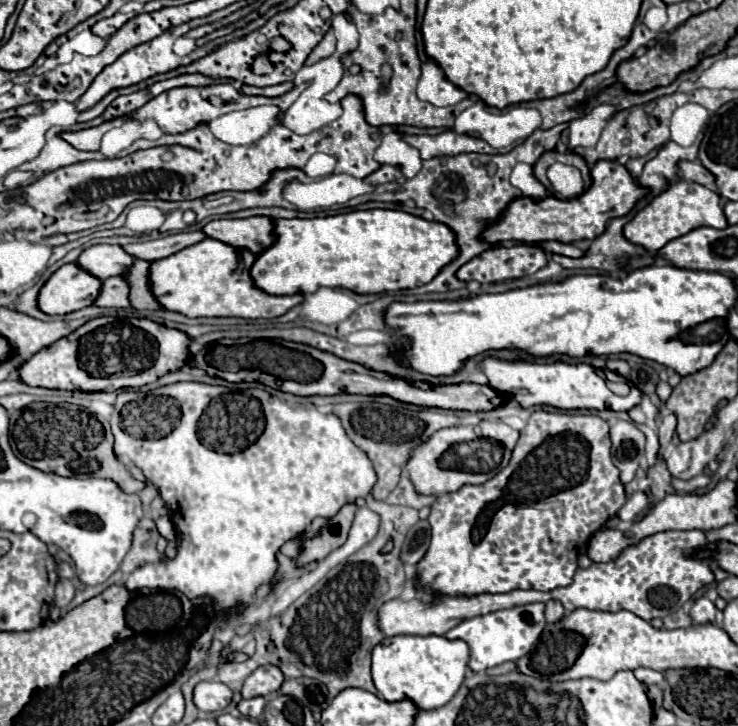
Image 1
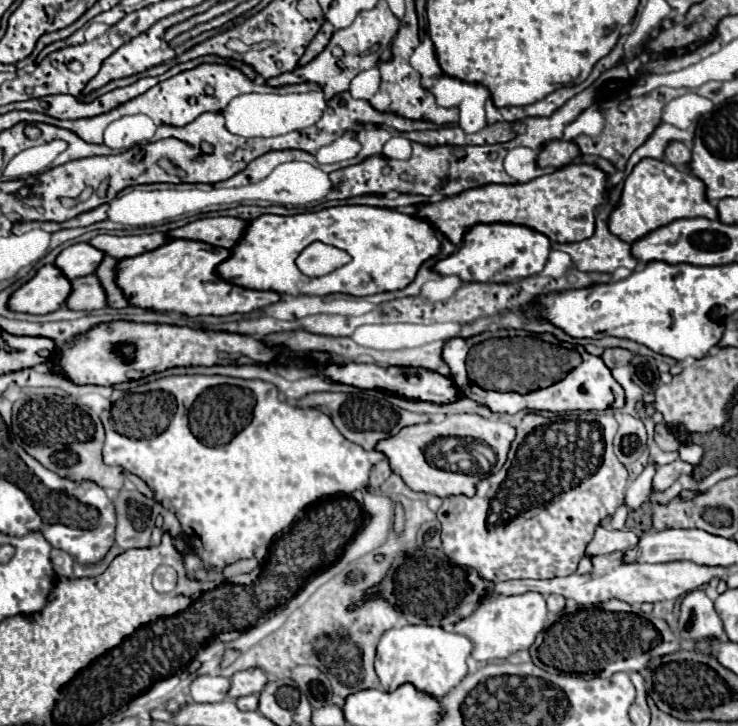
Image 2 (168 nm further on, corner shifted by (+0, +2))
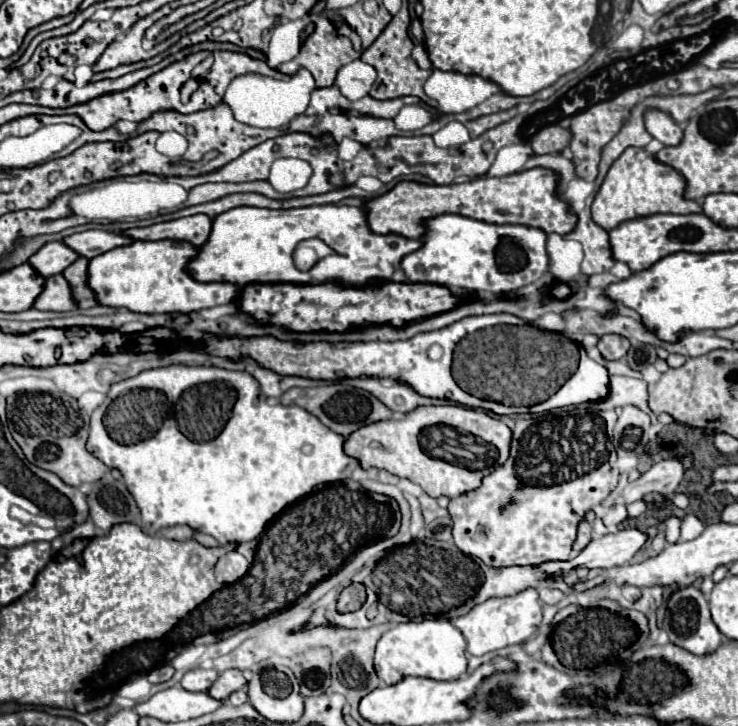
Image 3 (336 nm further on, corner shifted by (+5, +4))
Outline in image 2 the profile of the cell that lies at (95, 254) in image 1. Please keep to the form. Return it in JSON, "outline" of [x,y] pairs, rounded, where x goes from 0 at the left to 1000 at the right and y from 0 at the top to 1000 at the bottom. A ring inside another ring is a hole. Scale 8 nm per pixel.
{"outline":[[[103,335],[89,340],[73,360],[73,365],[87,376],[87,382],[92,384],[103,384],[103,382],[114,382],[114,379],[125,379],[130,373],[130,368],[136,365],[141,348],[127,343],[119,335]]]}

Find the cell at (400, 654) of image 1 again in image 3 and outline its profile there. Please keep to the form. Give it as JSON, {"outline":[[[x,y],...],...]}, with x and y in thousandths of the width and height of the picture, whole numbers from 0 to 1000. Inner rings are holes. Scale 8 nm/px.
{"outline":[[[606,853],[541,858],[533,866],[522,869],[514,880],[511,897],[508,897],[508,924],[511,924],[511,933],[524,944],[535,944],[551,930],[579,933],[592,938],[622,935],[633,921],[630,891],[633,886],[627,872],[619,864],[614,864]]]}

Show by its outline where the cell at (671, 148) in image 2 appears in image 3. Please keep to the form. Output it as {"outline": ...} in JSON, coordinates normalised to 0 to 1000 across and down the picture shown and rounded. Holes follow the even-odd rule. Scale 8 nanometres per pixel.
{"outline":[[[877,153],[874,156],[874,175],[901,202],[915,202],[925,191],[925,178],[920,172],[915,172],[915,167],[896,153]]]}

